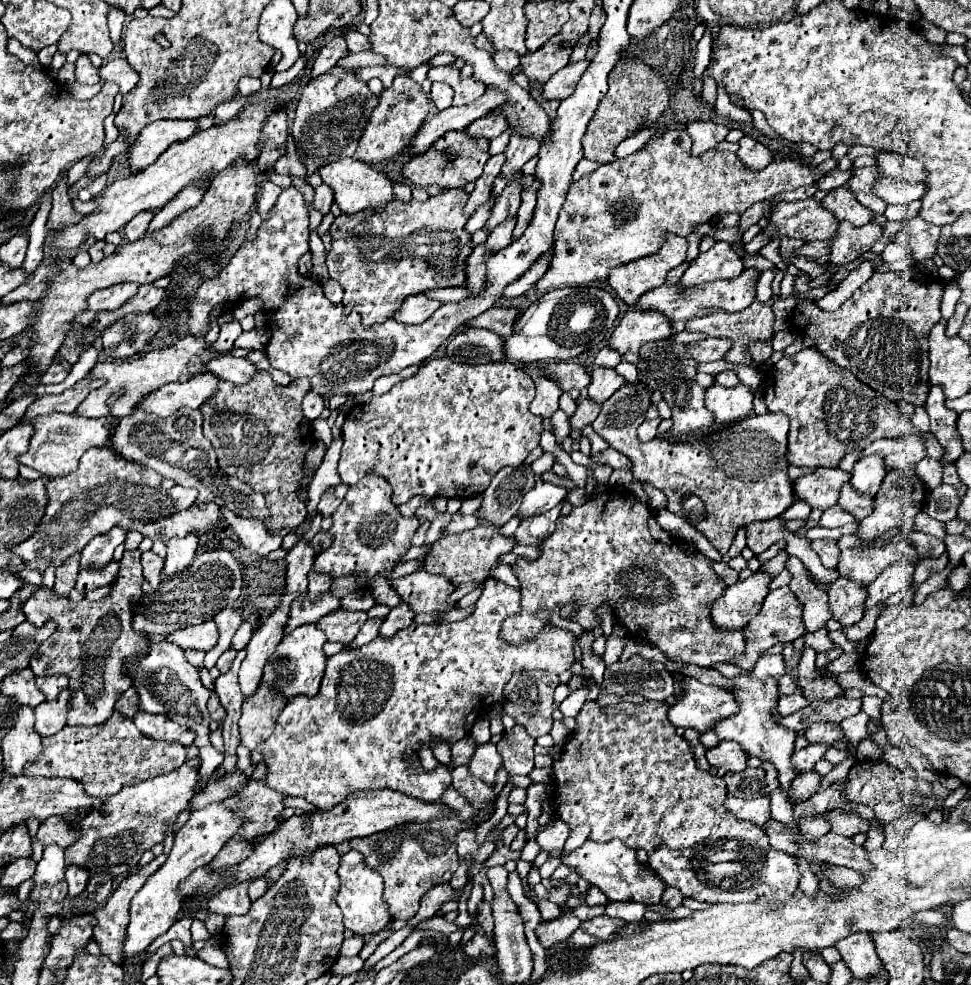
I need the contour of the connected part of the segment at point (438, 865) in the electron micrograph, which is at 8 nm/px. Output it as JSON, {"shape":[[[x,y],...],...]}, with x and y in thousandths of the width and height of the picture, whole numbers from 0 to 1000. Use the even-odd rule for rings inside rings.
{"shape":[[[465,824],[457,832],[443,837],[414,837],[391,847],[360,853],[360,859],[375,867],[379,881],[387,881],[395,889],[395,916],[406,934],[420,934],[430,926],[433,912],[449,897],[463,895],[472,883],[472,867],[468,849],[478,841],[472,826]]]}

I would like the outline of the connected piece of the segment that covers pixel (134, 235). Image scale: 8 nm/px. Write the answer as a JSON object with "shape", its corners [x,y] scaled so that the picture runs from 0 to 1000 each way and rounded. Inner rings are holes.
{"shape":[[[144,215],[144,217],[140,217],[140,219],[128,229],[128,240],[130,240],[130,244],[132,244],[132,246],[144,244],[144,240],[148,240],[148,236],[150,236],[157,219],[159,219],[159,215]]]}

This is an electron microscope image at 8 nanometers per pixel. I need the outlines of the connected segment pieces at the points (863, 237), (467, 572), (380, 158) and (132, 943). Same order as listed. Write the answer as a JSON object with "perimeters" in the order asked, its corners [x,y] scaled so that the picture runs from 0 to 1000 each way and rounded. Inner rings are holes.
{"perimeters":[[[[867,223],[865,231],[861,234],[861,244],[853,244],[853,252],[857,252],[855,268],[867,270],[882,264],[886,258],[896,254],[906,236],[908,231],[904,227],[892,227],[882,231]]],[[[494,528],[494,532],[488,538],[482,538],[476,542],[465,542],[465,544],[459,542],[451,550],[447,550],[443,554],[441,564],[437,566],[437,579],[461,585],[461,589],[465,589],[465,595],[470,597],[470,601],[465,601],[465,605],[461,605],[461,613],[468,613],[476,605],[480,605],[482,601],[492,597],[505,585],[505,577],[509,573],[513,573],[513,566],[519,560],[525,560],[527,554],[529,554],[527,544],[521,546],[513,540],[511,534],[503,532],[501,528]]],[[[420,75],[408,77],[404,81],[404,87],[395,89],[393,95],[389,95],[387,99],[389,99],[389,106],[385,108],[385,112],[375,128],[371,146],[365,156],[369,162],[373,162],[377,166],[391,166],[391,164],[398,164],[404,158],[412,156],[418,150],[418,146],[424,142],[424,138],[430,134],[430,130],[435,128],[435,124],[439,122],[439,118],[443,114],[441,95]]],[[[216,816],[208,822],[198,824],[192,839],[181,845],[179,859],[173,867],[173,873],[148,895],[144,906],[136,912],[136,934],[132,938],[130,952],[126,956],[128,975],[134,975],[146,969],[159,956],[159,952],[169,948],[181,936],[185,916],[187,916],[187,910],[183,908],[183,897],[187,897],[202,881],[214,877],[227,865],[233,853],[243,847],[247,837],[249,837],[247,830],[239,826],[235,820],[231,820],[229,816]]]]}

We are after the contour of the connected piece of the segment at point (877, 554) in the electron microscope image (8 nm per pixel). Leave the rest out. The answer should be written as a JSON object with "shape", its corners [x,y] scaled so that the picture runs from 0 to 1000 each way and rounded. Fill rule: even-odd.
{"shape":[[[935,548],[925,552],[915,552],[908,556],[890,556],[890,558],[873,556],[867,558],[865,562],[863,581],[865,585],[873,585],[875,589],[892,597],[898,589],[902,589],[902,585],[906,585],[906,581],[910,581],[910,577],[915,577],[915,573],[921,573],[931,566],[939,569],[939,573],[950,571],[950,564],[945,562],[943,554]]]}

